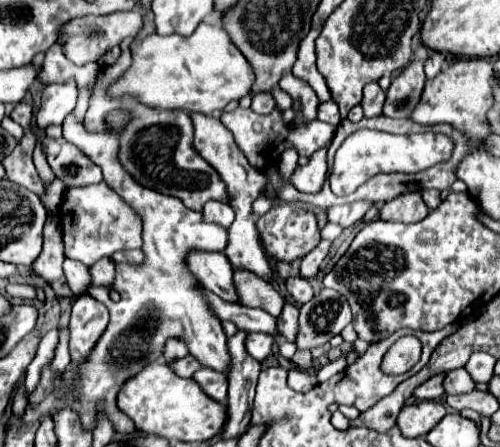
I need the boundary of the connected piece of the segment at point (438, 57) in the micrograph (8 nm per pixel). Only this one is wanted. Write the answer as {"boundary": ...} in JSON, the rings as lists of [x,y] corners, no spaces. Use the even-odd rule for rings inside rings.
{"boundary":[[[433,53],[427,61],[425,61],[425,75],[427,79],[433,79],[441,73],[441,67],[443,67],[443,61],[445,61],[445,55],[441,53]]]}

